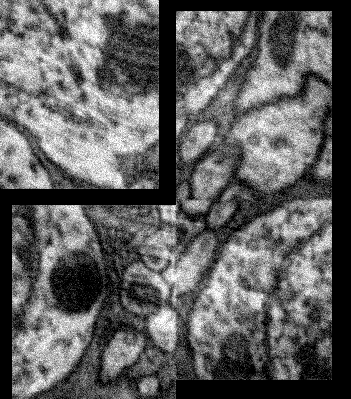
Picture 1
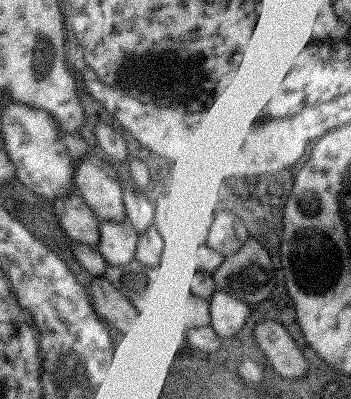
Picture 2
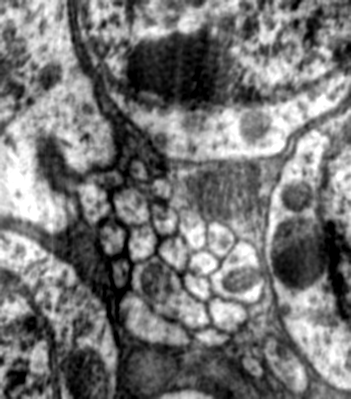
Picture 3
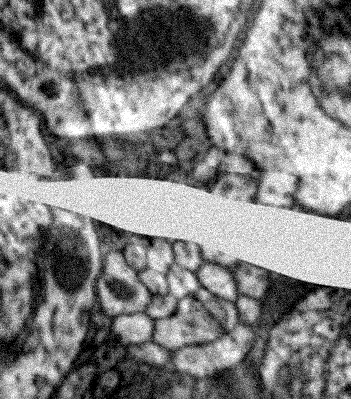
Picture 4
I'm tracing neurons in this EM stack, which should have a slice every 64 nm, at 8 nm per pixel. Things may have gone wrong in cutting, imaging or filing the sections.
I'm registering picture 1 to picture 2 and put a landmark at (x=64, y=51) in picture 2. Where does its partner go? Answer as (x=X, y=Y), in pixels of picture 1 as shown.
(x=255, y=38)

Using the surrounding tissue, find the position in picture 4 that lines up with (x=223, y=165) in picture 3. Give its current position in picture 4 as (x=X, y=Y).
(x=102, y=141)

